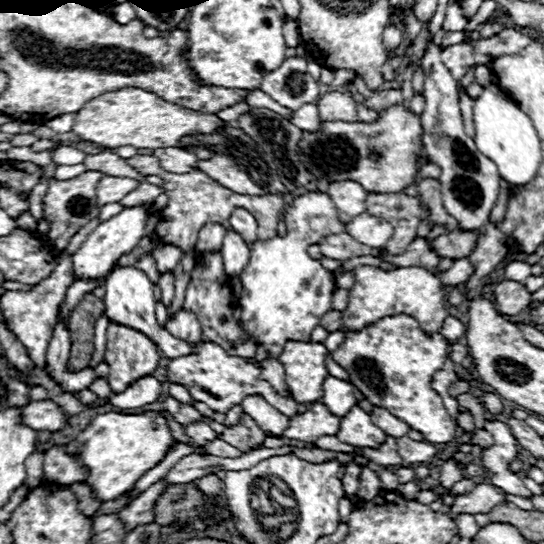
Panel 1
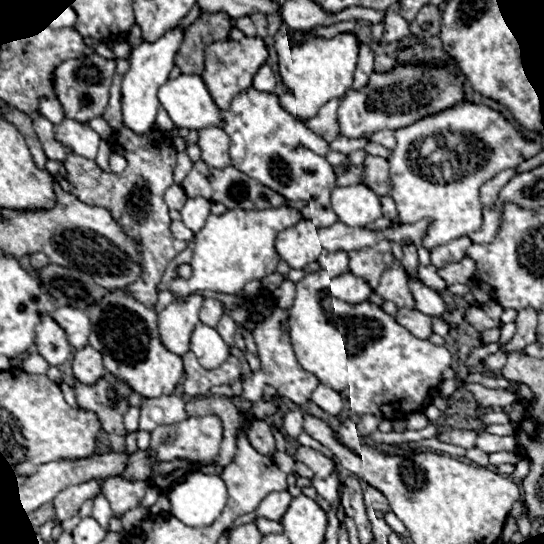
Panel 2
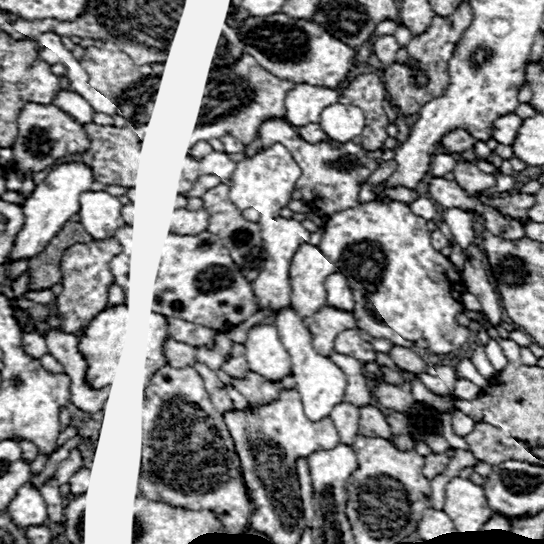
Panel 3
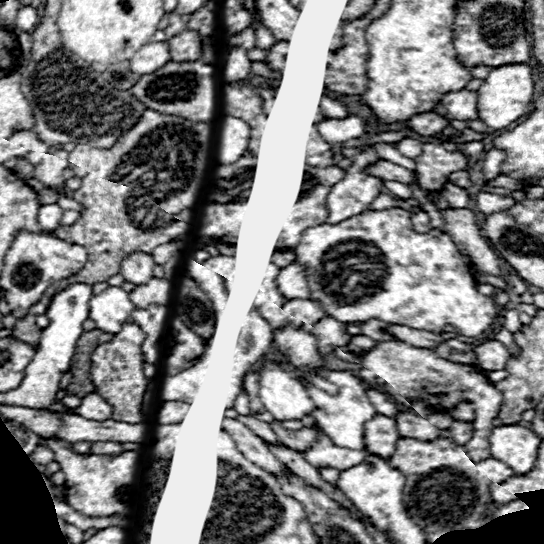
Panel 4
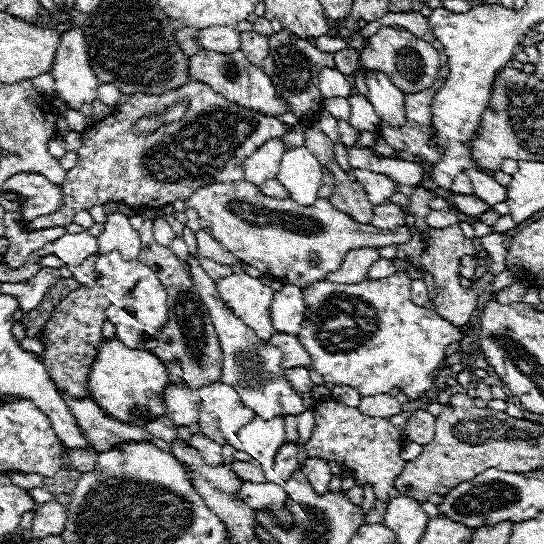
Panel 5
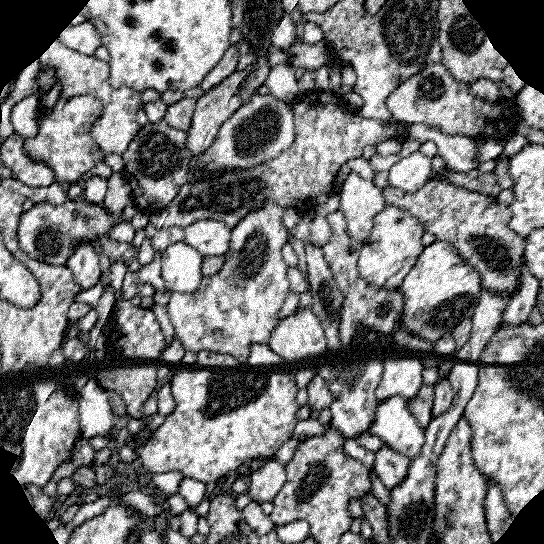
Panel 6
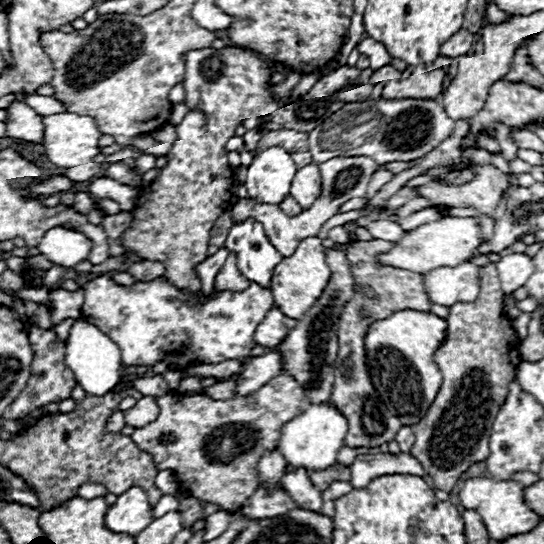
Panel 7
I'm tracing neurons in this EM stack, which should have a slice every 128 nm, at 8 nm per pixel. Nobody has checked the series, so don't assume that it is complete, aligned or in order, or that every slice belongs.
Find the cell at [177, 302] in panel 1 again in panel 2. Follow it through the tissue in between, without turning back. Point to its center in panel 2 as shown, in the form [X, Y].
[184, 165]

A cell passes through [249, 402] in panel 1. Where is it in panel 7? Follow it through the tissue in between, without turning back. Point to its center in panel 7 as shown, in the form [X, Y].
[312, 442]

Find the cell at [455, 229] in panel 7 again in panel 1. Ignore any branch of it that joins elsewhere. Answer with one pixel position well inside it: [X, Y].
[188, 327]

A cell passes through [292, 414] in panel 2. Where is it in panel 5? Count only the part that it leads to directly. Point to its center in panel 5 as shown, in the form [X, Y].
[435, 219]

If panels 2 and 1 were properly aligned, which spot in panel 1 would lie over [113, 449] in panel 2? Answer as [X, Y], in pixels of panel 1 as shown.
[408, 83]

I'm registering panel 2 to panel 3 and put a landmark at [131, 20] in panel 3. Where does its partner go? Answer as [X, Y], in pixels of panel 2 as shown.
[54, 219]

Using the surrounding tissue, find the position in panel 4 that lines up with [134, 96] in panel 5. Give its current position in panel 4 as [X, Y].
[80, 140]

